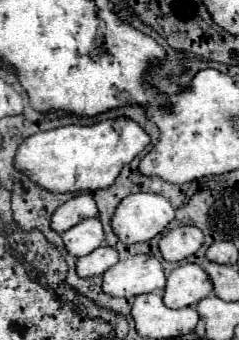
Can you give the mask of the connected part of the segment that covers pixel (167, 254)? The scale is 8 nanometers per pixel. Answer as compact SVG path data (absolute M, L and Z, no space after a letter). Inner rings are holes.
M176 227L160 239L160 253L166 261L182 261L194 255L204 243L204 233L198 227Z

